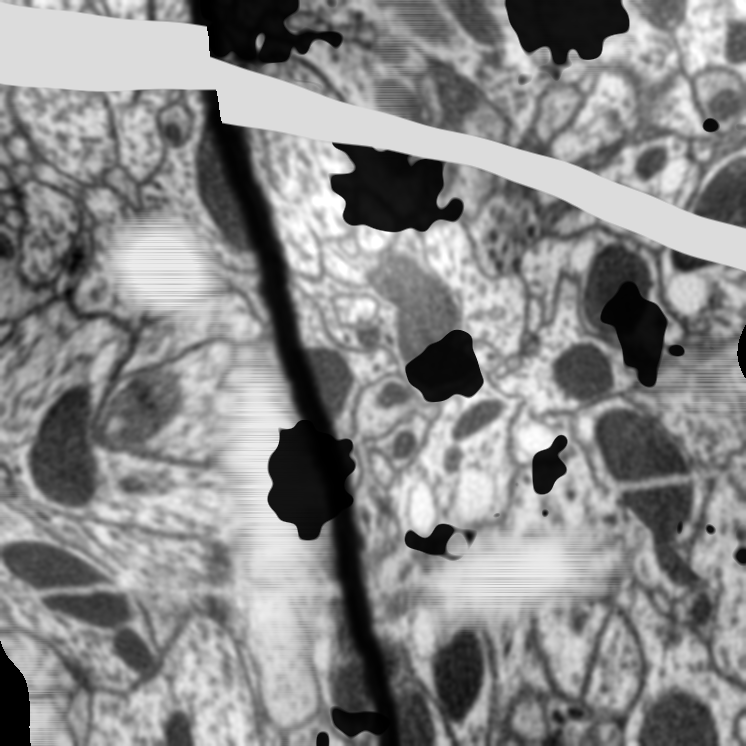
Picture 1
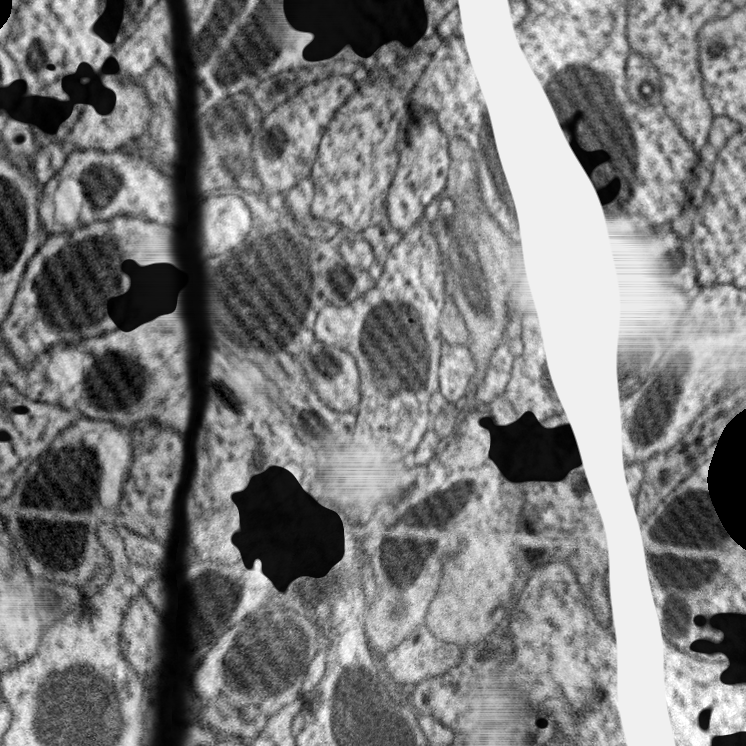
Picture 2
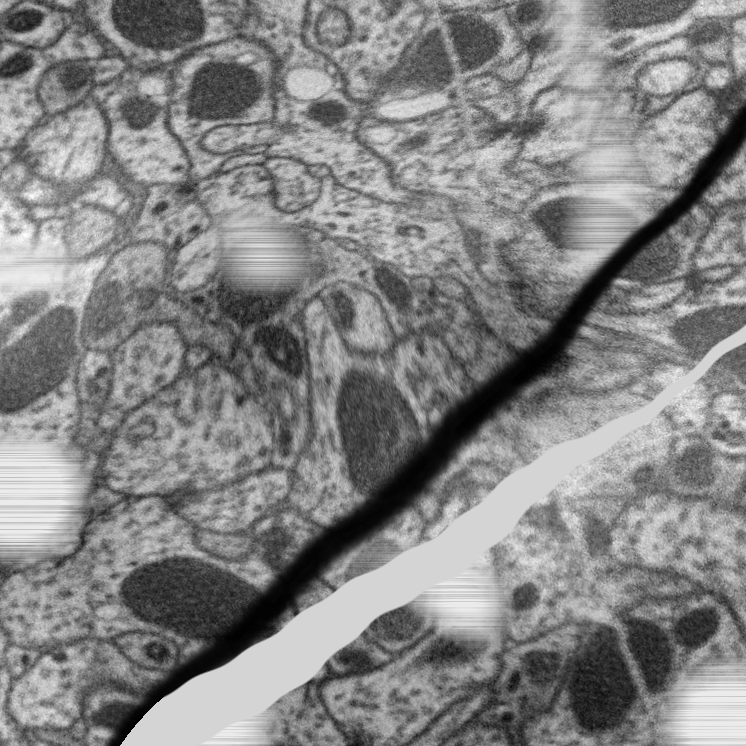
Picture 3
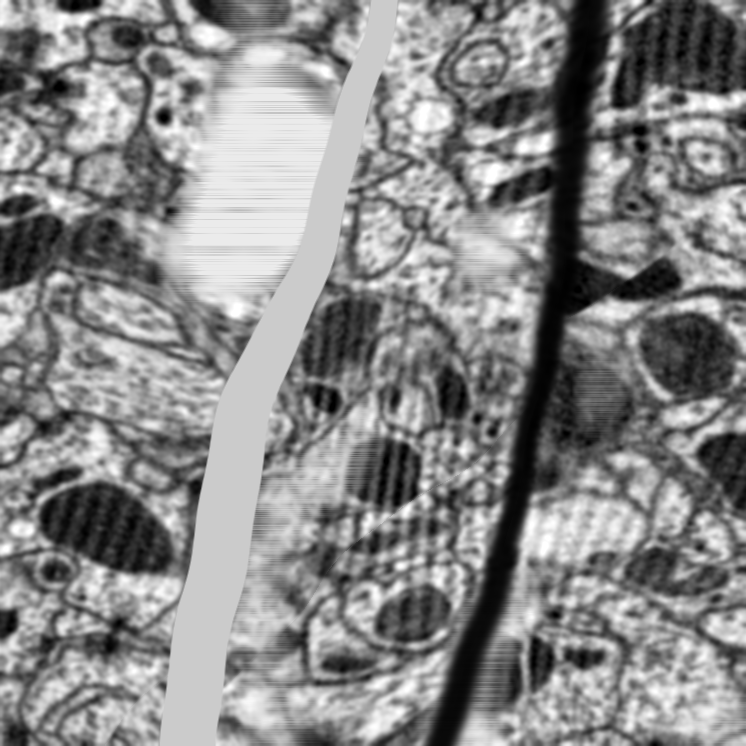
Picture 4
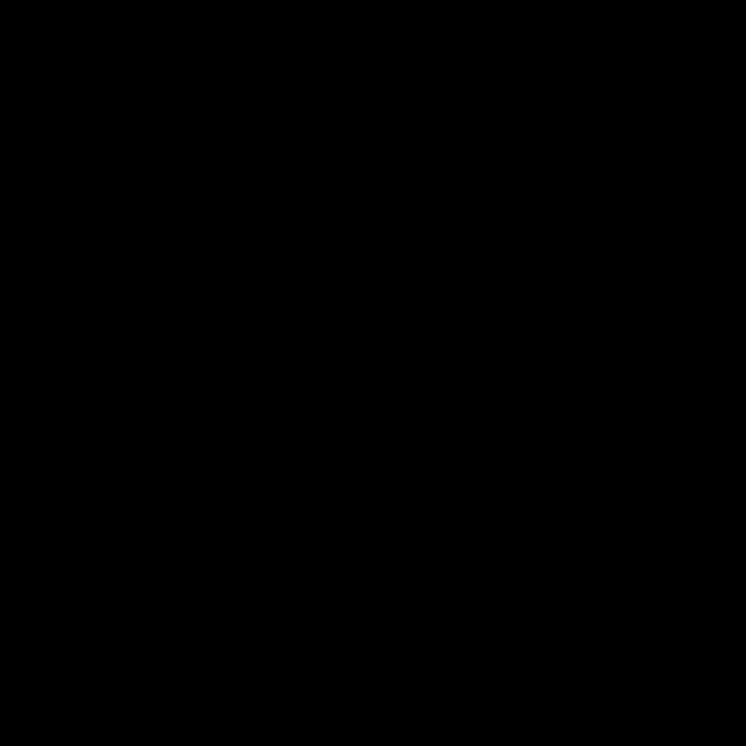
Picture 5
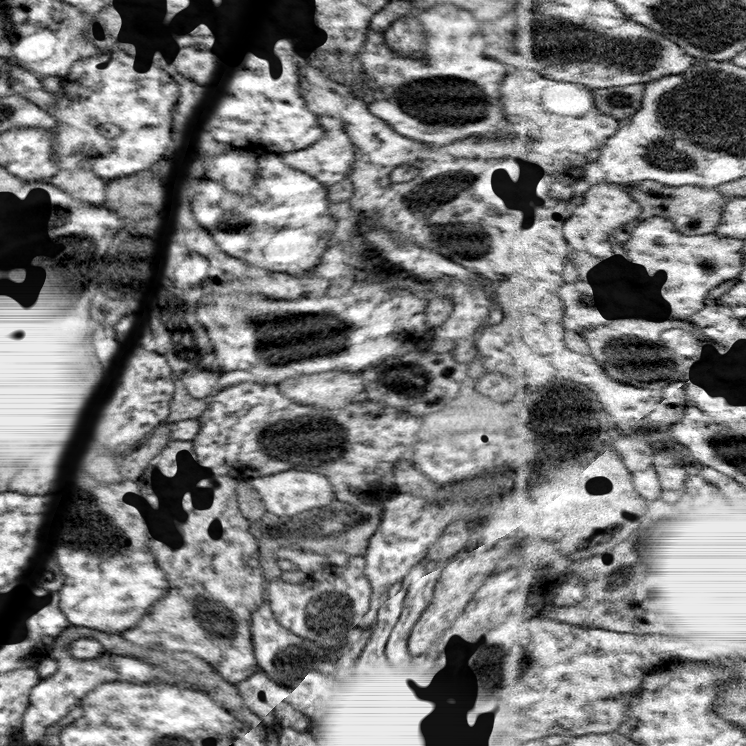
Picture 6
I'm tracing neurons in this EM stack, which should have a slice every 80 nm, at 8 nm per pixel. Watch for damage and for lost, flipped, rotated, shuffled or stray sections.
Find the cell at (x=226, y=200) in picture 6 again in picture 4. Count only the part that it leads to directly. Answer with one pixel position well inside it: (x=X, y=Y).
(x=379, y=244)

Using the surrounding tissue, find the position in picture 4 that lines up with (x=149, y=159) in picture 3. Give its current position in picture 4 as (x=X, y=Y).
(x=194, y=142)

